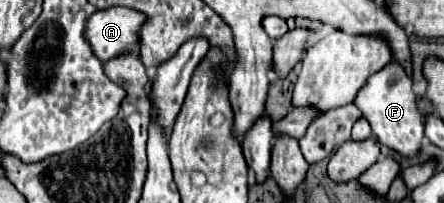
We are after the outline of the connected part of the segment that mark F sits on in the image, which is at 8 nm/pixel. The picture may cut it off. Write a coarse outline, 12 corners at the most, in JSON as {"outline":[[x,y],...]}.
{"outline":[[400,65],[374,73],[354,103],[380,145],[414,157],[424,117]]}

